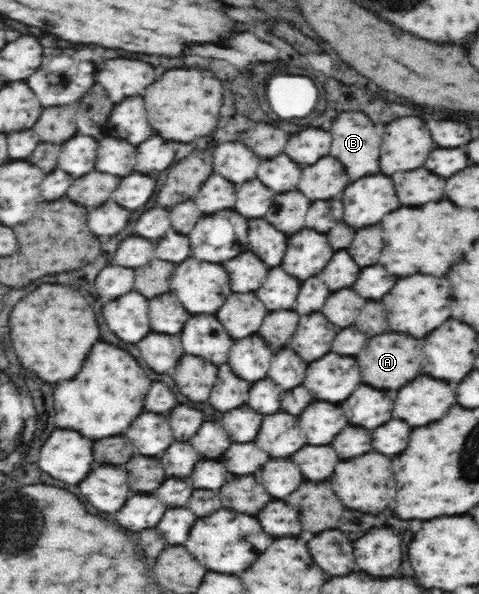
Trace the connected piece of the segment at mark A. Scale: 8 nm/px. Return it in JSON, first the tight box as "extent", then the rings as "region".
{"extent":[356,334,422,390],"region":[[[380,334],[368,340],[368,346],[356,356],[362,372],[362,380],[368,386],[374,388],[386,388],[386,390],[398,390],[404,384],[408,384],[412,378],[420,374],[420,362],[422,362],[422,342],[418,338],[410,338],[404,334]]]}

